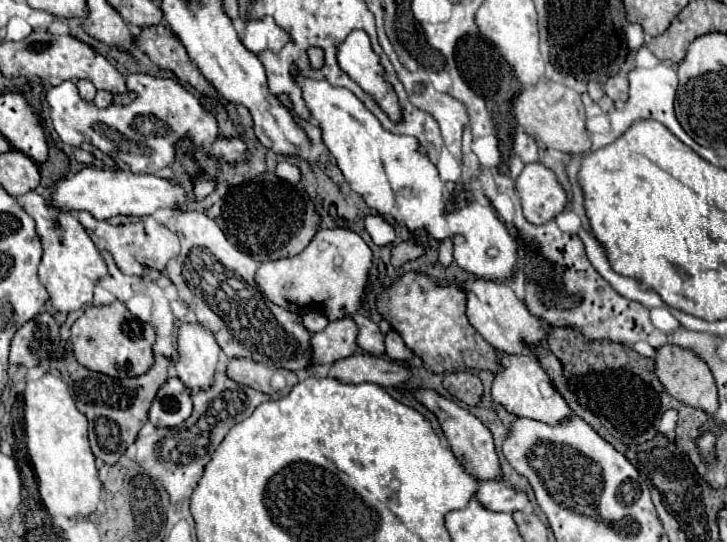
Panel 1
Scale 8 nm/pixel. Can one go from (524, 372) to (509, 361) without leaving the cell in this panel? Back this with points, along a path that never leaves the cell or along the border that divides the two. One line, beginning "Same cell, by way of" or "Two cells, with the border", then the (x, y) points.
Same cell, by way of (517, 365)

